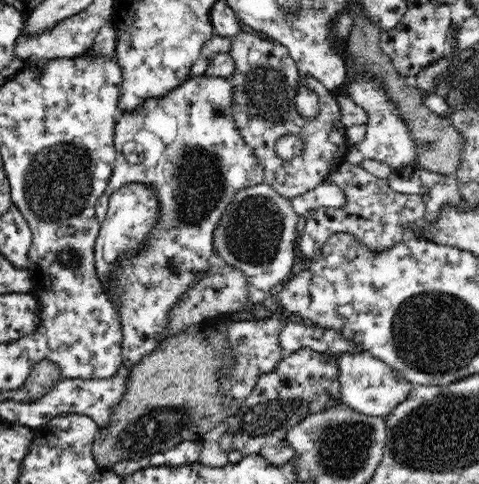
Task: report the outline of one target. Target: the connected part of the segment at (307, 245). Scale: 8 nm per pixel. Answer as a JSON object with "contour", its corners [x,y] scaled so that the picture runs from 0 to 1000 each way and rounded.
{"contour":[[[718,335],[693,345],[681,376],[708,384],[718,401],[718,419],[706,430],[664,428],[643,440],[624,502],[626,521],[639,539],[664,529],[681,494],[701,481],[743,486],[747,498],[756,498],[772,519],[804,519],[846,494],[860,492],[856,467],[877,461],[887,440],[885,415],[877,403],[818,395],[806,370],[772,360],[752,341]]]}

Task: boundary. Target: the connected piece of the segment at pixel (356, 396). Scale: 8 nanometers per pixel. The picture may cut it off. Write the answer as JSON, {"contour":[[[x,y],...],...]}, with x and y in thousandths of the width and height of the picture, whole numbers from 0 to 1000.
{"contour":[[[766,725],[731,731],[691,731],[693,746],[706,748],[708,822],[712,831],[760,860],[797,862],[814,857],[860,808],[856,795],[831,767],[783,740]]]}

